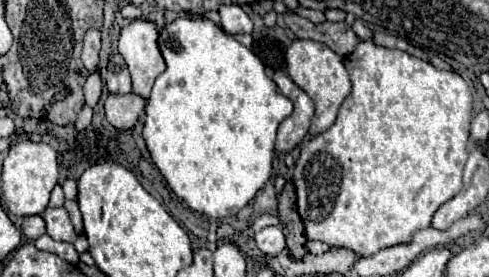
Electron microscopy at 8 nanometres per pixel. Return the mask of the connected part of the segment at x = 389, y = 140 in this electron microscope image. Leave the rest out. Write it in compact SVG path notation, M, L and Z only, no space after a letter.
M356 19L352 29L361 39L345 59L353 89L343 101L337 121L303 147L295 163L293 183L307 239L319 239L331 247L349 247L361 257L369 257L379 249L409 241L411 233L419 229L427 229L433 213L461 191L473 99L461 75L435 69L405 51L375 45L361 19Z

